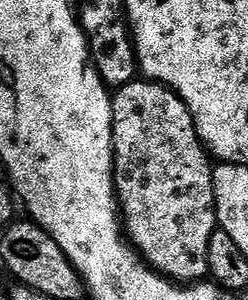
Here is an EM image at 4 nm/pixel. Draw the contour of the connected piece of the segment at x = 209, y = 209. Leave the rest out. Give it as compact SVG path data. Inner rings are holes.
M135 78L132 83L117 89L112 96L112 130L114 131L114 194L118 197L118 211L124 229L124 235L135 248L138 255L146 261L149 267L159 272L167 280L175 282L202 282L210 275L208 266L208 241L218 227L218 215L214 209L214 169L212 157L206 150L198 131L194 128L194 119L188 106L178 95L162 84L155 84L153 80Z

